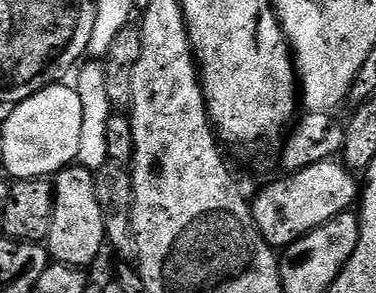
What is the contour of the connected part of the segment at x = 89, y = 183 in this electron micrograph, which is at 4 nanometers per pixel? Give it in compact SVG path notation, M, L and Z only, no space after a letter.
M71 165L57 172L54 184L54 208L52 209L52 225L50 226L50 237L48 240L48 255L53 262L64 263L67 267L86 269L89 263L98 259L102 251L102 245L107 242L105 221L103 219L103 208L97 199L95 187L95 172L79 165Z

